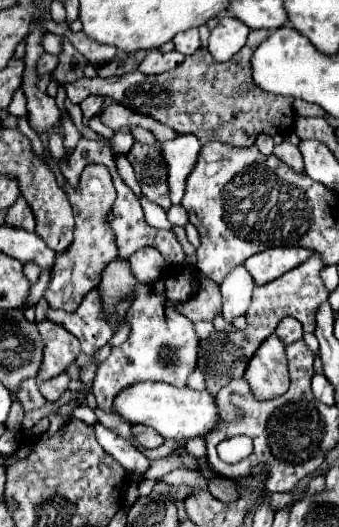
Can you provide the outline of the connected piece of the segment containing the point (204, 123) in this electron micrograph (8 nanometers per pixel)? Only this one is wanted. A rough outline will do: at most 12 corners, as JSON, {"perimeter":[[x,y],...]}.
{"perimeter":[[252,31],[224,63],[206,49],[162,75],[132,71],[63,87],[246,149],[290,133],[292,97],[252,81]]}

